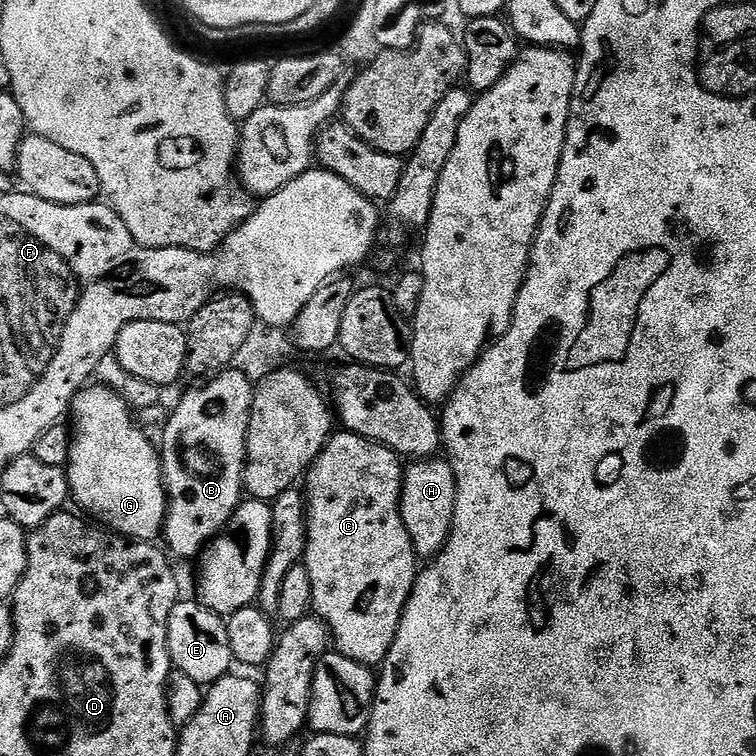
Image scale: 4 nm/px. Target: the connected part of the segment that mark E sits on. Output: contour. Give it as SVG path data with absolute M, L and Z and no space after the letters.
M188 598L181 599L170 614L168 619L168 652L172 656L172 666L175 671L194 678L194 682L198 682L201 686L207 686L233 671L234 661L230 650L228 625L225 617L220 616L217 612L210 611L209 608L204 607L195 599L192 600L188 600Z

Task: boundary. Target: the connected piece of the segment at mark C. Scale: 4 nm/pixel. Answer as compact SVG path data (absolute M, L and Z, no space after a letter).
M340 430L325 444L306 473L308 544L302 563L310 574L312 608L320 608L319 619L327 624L335 651L365 666L383 665L388 657L418 575L418 557L400 513L404 469L401 457L389 448Z

